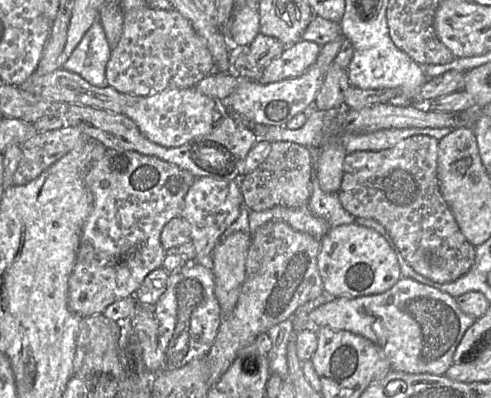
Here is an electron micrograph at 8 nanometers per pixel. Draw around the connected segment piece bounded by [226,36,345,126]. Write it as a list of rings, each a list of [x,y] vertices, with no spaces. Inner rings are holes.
[[[341,36],[321,47],[315,63],[302,75],[282,81],[261,84],[243,80],[226,100],[229,109],[251,124],[285,126],[297,114],[308,111],[322,87],[327,70],[331,66],[345,38]]]

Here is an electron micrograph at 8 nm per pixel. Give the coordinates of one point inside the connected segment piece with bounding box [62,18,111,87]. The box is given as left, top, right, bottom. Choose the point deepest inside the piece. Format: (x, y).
(89, 58)

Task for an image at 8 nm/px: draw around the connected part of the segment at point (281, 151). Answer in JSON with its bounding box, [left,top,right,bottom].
[238,142,312,211]

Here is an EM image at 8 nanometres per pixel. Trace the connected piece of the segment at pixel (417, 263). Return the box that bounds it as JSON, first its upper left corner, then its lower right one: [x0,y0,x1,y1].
[338,135,475,284]

